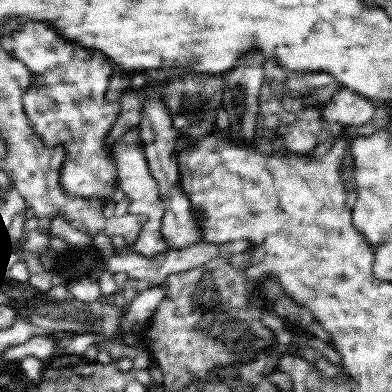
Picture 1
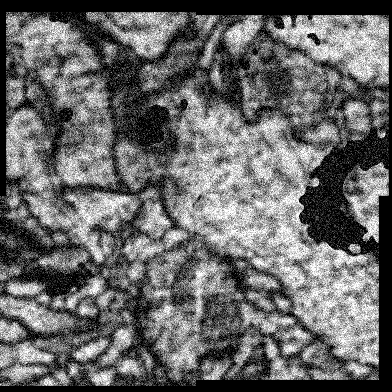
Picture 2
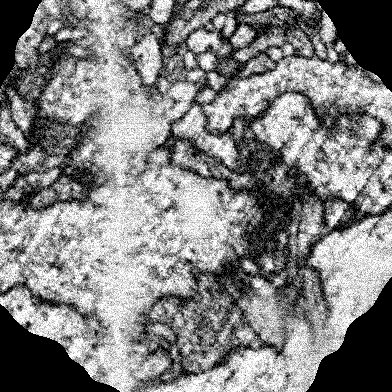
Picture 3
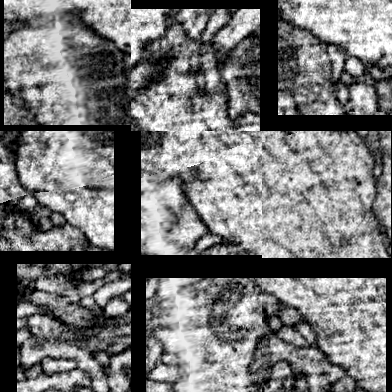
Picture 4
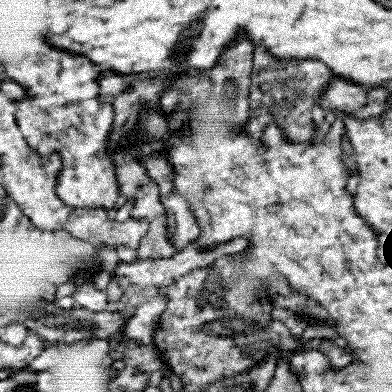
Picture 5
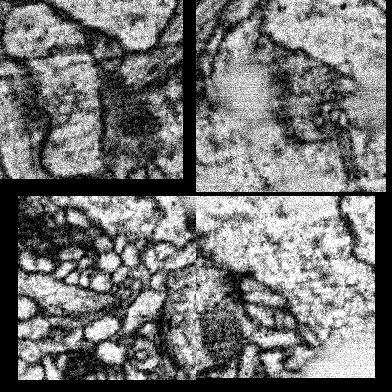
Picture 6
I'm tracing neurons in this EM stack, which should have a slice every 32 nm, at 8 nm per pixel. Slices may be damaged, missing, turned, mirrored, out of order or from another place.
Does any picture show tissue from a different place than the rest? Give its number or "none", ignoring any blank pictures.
none

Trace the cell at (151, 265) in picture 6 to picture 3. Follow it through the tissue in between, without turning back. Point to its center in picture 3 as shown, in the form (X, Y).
(180, 97)

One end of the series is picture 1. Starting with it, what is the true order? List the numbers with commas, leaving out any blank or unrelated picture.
1, 5, 3, 6, 2, 4

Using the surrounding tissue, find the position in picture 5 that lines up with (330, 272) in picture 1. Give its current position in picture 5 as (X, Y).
(336, 261)

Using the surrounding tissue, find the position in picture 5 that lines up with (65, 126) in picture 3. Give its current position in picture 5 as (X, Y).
(237, 343)

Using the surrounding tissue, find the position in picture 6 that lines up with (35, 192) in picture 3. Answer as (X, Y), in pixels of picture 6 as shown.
(277, 309)

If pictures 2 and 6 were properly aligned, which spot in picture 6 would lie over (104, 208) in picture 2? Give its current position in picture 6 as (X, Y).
(127, 220)

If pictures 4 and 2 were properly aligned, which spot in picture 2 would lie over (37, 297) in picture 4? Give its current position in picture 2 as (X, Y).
(4, 302)

